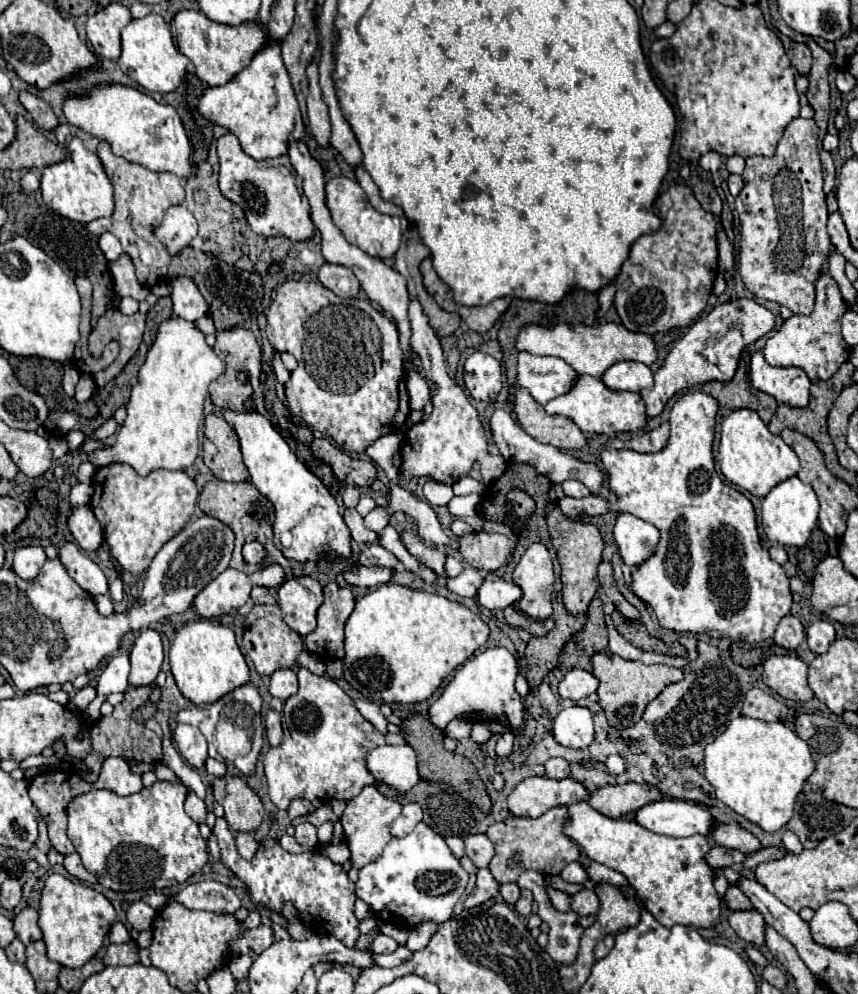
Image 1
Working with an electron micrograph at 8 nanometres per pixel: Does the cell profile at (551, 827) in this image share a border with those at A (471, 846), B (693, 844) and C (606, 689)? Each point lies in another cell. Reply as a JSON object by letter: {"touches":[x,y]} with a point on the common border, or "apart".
{"A":{"touches":[493,848]},"B":{"touches":[566,835]},"C":"apart"}

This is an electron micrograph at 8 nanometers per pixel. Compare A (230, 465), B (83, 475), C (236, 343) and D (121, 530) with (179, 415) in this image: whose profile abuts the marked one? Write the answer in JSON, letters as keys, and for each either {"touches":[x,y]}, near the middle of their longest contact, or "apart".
{"A":{"touches":[200,432]},"B":{"touches":[93,464]},"C":{"touches":[220,374]},"D":{"touches":[137,473]}}

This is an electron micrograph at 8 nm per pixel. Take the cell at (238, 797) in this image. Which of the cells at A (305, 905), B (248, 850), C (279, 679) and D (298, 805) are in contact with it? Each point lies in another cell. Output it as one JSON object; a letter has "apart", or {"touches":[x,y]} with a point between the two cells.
{"A":{"touches":[228,826]},"B":{"touches":[245,831]},"C":"apart","D":"apart"}

